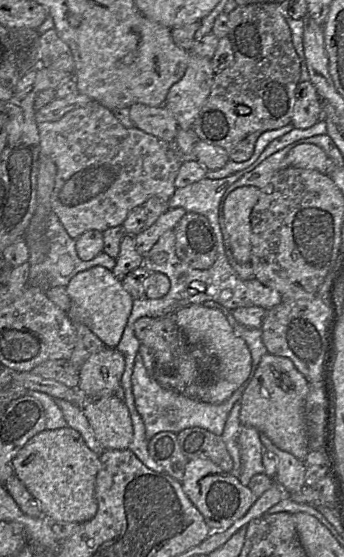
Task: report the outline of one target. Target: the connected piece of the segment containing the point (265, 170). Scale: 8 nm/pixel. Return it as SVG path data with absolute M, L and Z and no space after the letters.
M292 143L284 147L283 149L273 153L264 161L262 161L258 166L256 166L253 170L247 172L246 174L243 175L243 177L241 177L239 180L230 185L220 199L218 207L218 219L220 218L220 207L222 201L225 202L226 198L232 191L243 186L254 186L257 187L258 189L265 187L271 180L272 176L278 170L280 170L279 164L270 163L270 161L272 161L276 157L282 157L284 154L289 153L289 151L295 145L297 144Z

